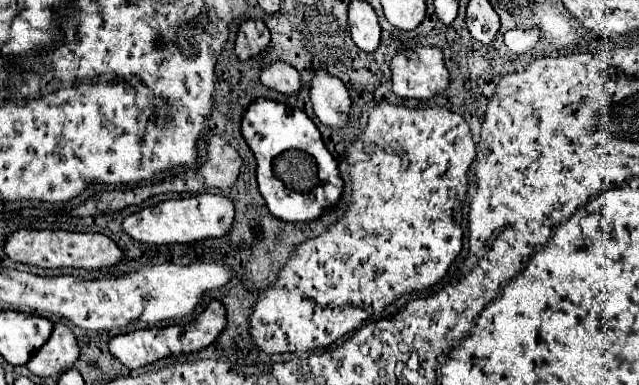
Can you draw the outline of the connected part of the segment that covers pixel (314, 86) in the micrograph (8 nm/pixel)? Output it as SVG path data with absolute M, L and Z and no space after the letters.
M321 69L313 71L309 97L313 103L315 115L323 125L327 127L347 125L349 111L351 111L351 97L341 79Z

